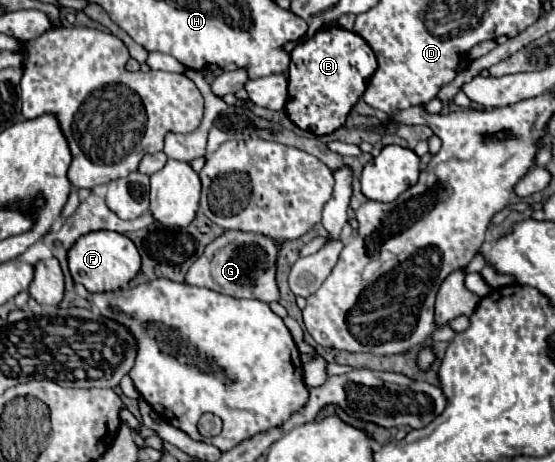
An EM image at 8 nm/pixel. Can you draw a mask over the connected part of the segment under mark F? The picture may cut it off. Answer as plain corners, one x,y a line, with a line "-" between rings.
94,231
82,235
68,251
68,267
76,285
84,285
90,293
116,291
130,283
130,279
140,271
140,253
136,245
126,239
126,235
114,231

